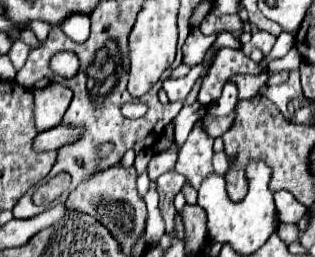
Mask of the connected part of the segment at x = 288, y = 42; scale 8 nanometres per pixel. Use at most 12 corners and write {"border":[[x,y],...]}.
{"border":[[283,31],[260,68],[284,57],[295,44],[295,33]]}

